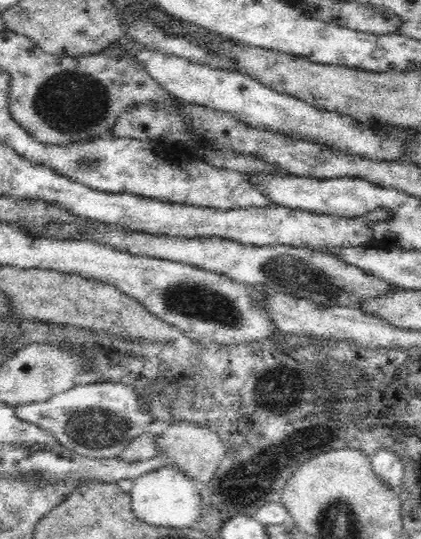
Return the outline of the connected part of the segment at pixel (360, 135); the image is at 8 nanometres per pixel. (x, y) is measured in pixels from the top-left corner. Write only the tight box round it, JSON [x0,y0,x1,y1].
[118,38,401,160]

